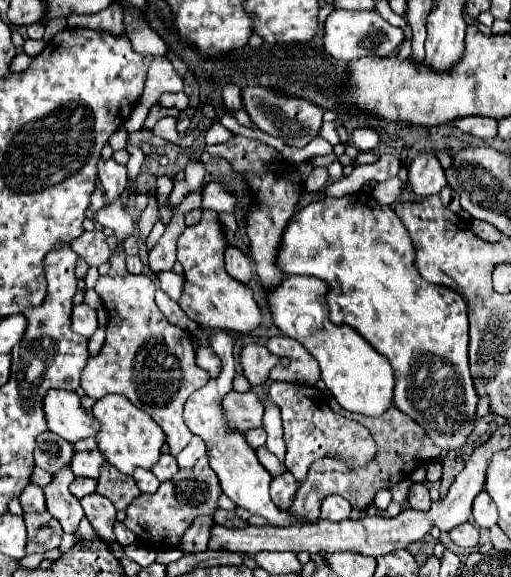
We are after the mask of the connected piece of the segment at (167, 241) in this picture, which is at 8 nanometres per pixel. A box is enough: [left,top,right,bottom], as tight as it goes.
[149,212,185,276]

